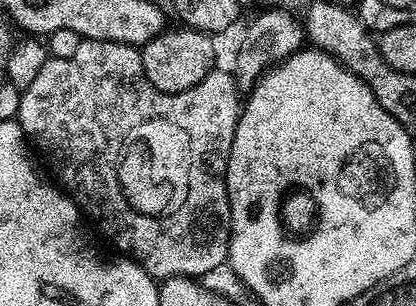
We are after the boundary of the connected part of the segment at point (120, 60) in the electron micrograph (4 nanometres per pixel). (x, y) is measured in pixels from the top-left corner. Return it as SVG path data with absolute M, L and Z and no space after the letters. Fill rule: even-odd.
M82 40L79 50L71 54L71 58L49 58L32 79L31 84L22 91L16 121L21 125L26 137L34 149L41 148L45 156L53 163L57 171L56 179L63 185L74 204L81 209L86 217L93 219L93 224L117 247L116 251L122 256L129 257L147 274L151 274L158 282L170 280L173 276L188 276L202 278L215 266L226 263L229 259L229 235L231 234L231 206L229 195L225 189L227 162L231 154L231 142L235 138L235 126L239 115L239 89L232 71L220 72L214 70L195 86L179 94L167 94L155 90L151 82L147 82L147 74L143 70L141 53L134 45L123 42L107 42L106 40Z

